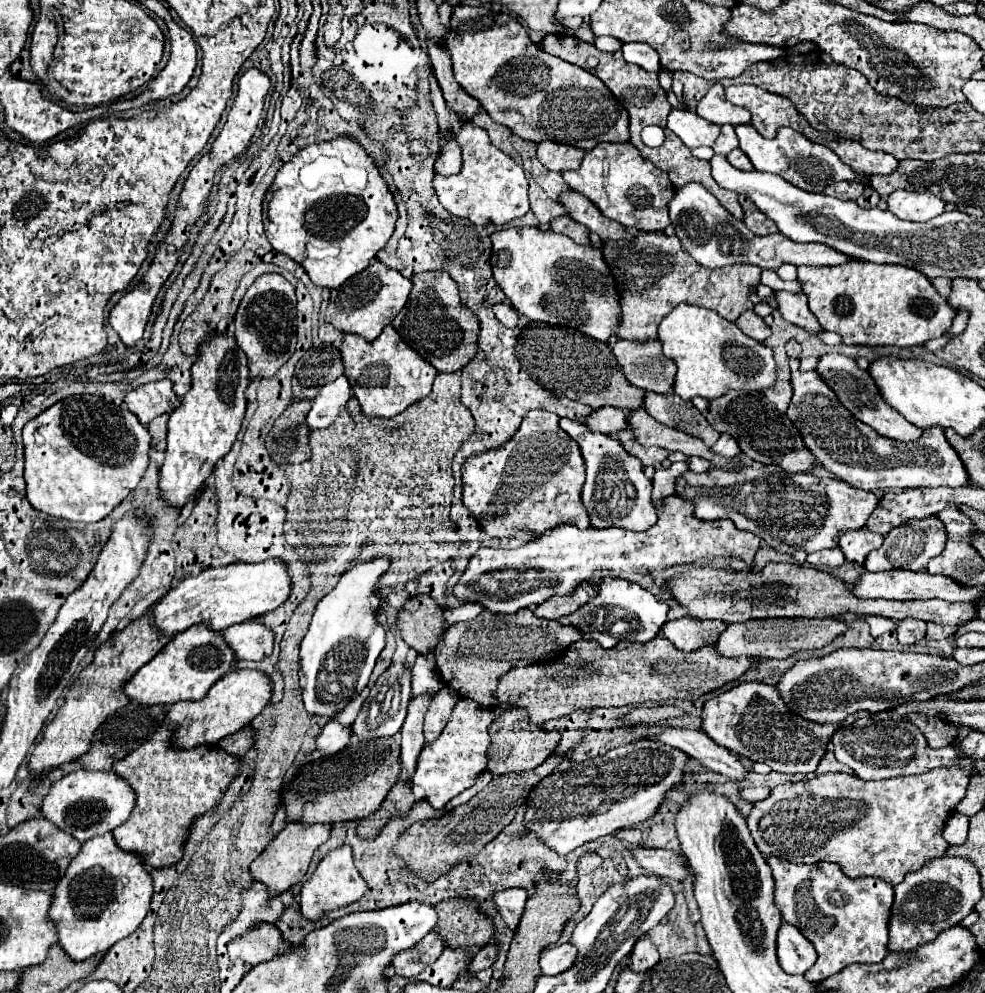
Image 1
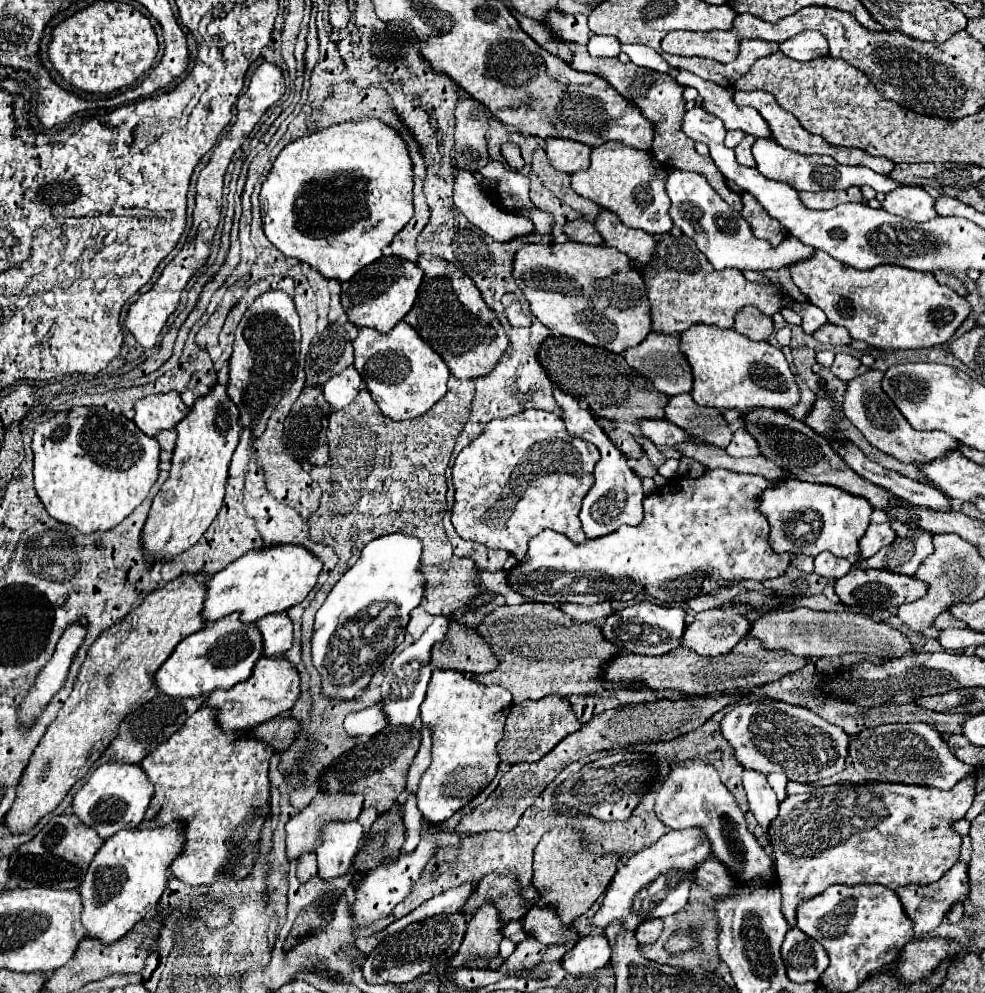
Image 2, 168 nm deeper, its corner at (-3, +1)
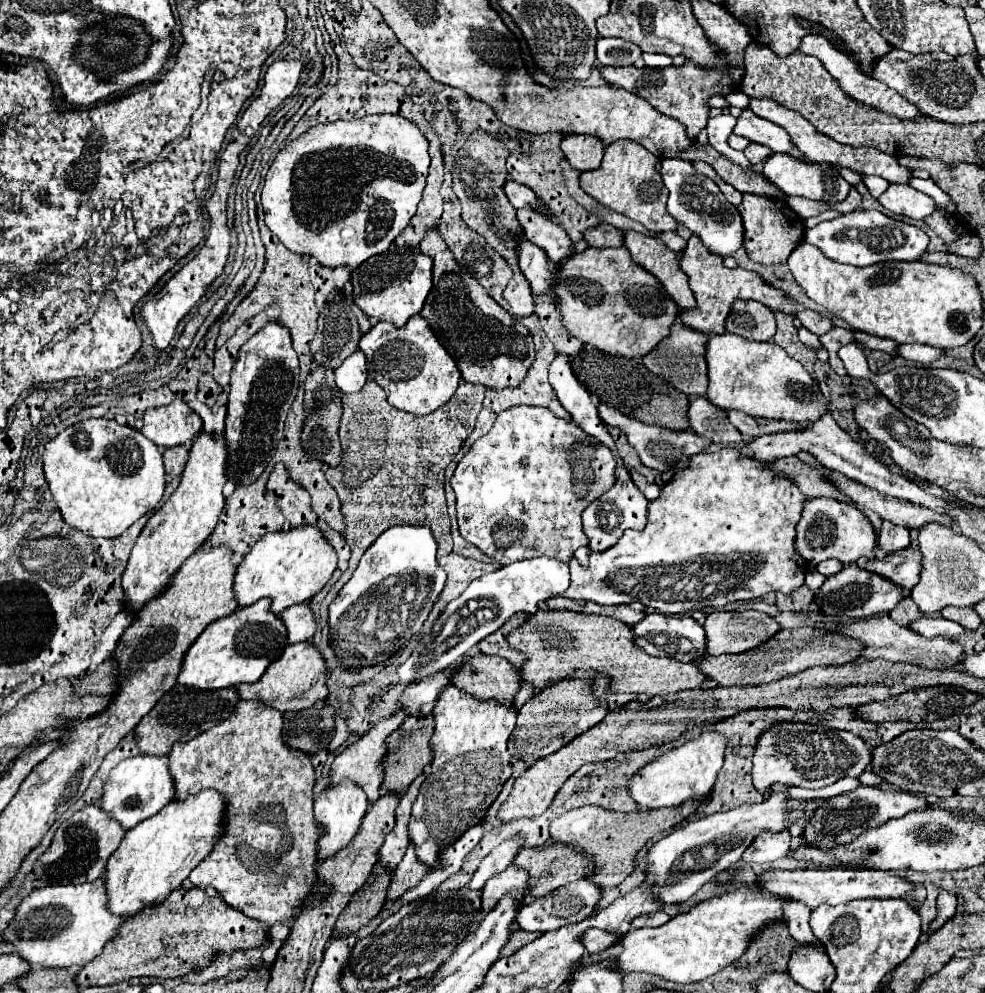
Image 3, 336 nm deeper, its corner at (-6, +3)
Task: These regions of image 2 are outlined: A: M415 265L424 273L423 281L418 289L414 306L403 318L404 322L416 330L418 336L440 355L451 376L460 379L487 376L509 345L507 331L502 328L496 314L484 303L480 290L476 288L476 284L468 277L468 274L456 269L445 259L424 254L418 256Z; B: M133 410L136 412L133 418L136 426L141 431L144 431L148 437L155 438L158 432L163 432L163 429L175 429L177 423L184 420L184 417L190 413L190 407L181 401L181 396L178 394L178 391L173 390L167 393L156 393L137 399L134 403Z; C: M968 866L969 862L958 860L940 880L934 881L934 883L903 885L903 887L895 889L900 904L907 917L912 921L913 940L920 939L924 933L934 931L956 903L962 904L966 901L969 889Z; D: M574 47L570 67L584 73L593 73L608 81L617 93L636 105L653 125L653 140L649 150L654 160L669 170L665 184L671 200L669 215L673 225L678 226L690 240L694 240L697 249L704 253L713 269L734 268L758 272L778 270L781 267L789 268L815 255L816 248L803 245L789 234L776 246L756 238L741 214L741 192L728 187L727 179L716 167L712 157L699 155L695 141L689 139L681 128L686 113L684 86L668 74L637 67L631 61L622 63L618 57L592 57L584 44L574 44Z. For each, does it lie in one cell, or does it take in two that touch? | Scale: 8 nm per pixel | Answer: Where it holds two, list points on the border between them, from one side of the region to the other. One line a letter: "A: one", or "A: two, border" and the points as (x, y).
A: one
B: one
C: one
D: two, border (669, 170), (677, 168), (701, 174), (708, 184), (730, 206), (740, 212)

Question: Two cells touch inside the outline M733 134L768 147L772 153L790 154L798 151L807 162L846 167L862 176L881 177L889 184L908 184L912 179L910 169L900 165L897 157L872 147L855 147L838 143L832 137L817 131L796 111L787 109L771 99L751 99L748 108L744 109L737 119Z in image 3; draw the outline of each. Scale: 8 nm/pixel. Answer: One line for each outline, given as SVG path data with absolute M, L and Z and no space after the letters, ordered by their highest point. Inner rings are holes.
M751 99L748 108L758 117L771 121L774 125L787 131L787 134L792 139L792 143L796 145L797 151L807 159L807 162L846 167L862 176L871 175L881 177L885 181L888 181L889 184L908 184L912 179L910 169L900 165L897 157L888 155L880 151L880 149L872 147L855 147L838 143L832 137L825 136L820 131L817 131L807 119L804 119L796 111L787 109L771 99Z
M749 108L744 109L737 119L733 134L768 147L772 153L790 154L797 151L787 131L771 121L758 117Z

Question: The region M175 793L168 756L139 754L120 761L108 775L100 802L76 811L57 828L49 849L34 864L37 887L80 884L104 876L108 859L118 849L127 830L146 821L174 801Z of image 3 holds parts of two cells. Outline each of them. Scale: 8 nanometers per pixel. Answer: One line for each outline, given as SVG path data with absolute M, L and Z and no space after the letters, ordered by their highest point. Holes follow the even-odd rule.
M139 754L120 761L110 771L104 785L104 795L99 804L104 812L119 822L120 826L129 830L174 801L175 793L175 783L169 771L168 756Z
M100 804L88 805L76 811L57 828L49 849L34 864L37 887L54 884L80 884L104 876L108 859L118 849L127 830L101 809Z

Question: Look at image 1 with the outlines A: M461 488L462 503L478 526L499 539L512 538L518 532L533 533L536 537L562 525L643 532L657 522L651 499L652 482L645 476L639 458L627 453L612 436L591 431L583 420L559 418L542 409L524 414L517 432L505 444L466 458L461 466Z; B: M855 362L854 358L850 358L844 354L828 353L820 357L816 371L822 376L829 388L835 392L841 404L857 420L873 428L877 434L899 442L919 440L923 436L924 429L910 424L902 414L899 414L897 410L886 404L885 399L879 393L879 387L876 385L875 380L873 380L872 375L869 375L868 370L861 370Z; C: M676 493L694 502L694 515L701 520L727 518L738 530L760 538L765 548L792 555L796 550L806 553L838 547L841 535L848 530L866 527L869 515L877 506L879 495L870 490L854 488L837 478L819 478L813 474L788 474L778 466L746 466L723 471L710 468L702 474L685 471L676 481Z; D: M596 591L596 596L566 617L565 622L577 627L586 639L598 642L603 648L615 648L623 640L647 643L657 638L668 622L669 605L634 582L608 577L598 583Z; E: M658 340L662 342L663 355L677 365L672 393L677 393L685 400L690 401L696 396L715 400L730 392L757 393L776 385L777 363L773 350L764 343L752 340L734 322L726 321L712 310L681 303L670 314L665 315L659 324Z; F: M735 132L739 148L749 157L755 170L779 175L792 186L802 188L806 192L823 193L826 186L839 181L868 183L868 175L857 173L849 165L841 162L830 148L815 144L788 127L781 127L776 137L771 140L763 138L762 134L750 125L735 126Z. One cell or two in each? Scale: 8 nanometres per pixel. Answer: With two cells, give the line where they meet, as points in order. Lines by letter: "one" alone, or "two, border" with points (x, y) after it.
A: two, border (560, 418), (559, 426), (576, 443), (584, 461), (585, 479), (580, 499), (590, 524)
B: one
C: one
D: one
E: one
F: one

